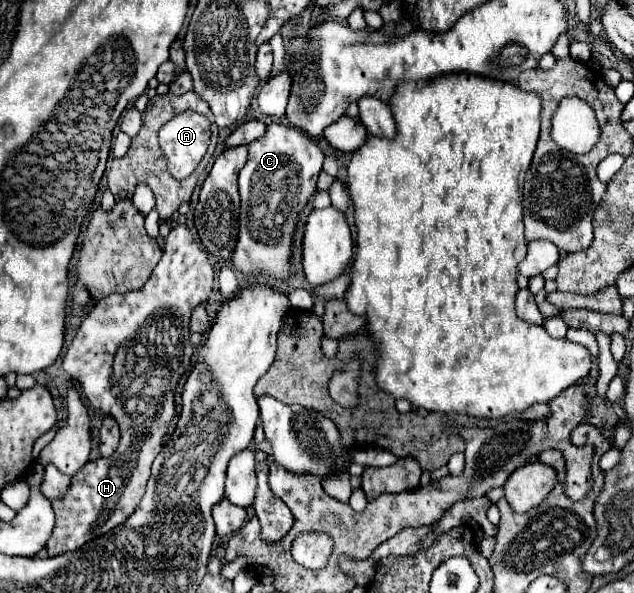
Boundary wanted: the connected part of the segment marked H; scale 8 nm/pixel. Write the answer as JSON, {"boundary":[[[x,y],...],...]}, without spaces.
{"boundary":[[[177,225],[167,235],[163,257],[153,269],[143,289],[127,291],[127,293],[111,293],[103,297],[97,303],[97,309],[93,309],[91,315],[87,315],[87,319],[81,323],[71,347],[63,357],[63,369],[71,377],[79,379],[81,389],[93,407],[97,407],[103,415],[109,415],[119,423],[121,443],[115,455],[111,455],[109,459],[99,457],[95,461],[89,461],[77,475],[73,475],[69,491],[61,499],[53,501],[55,527],[45,545],[49,557],[75,551],[87,541],[121,525],[141,501],[149,479],[151,463],[161,451],[165,435],[169,433],[169,423],[175,415],[173,391],[183,371],[189,371],[193,363],[195,351],[193,345],[189,343],[189,315],[193,307],[197,307],[201,301],[209,297],[213,289],[213,279],[215,279],[215,271],[203,247],[197,243],[185,225]]]}

